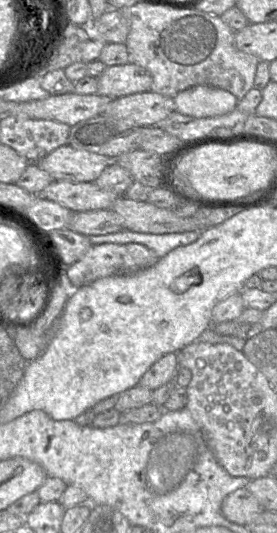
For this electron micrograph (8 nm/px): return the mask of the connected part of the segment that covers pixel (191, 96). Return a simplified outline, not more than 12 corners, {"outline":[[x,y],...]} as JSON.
{"outline":[[195,85],[173,98],[175,111],[212,117],[234,110],[231,92]]}

